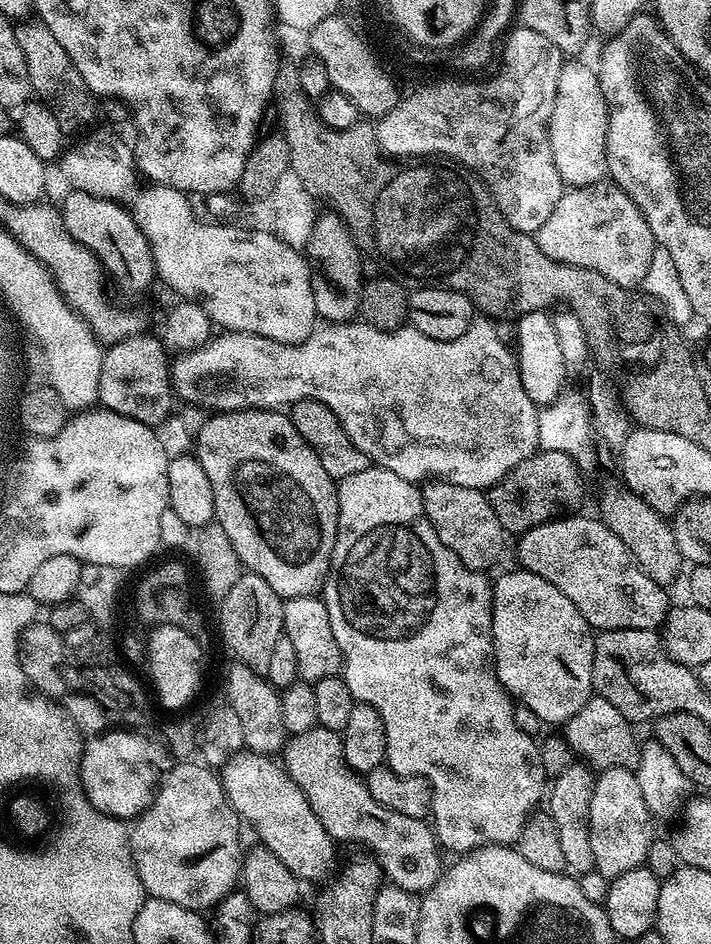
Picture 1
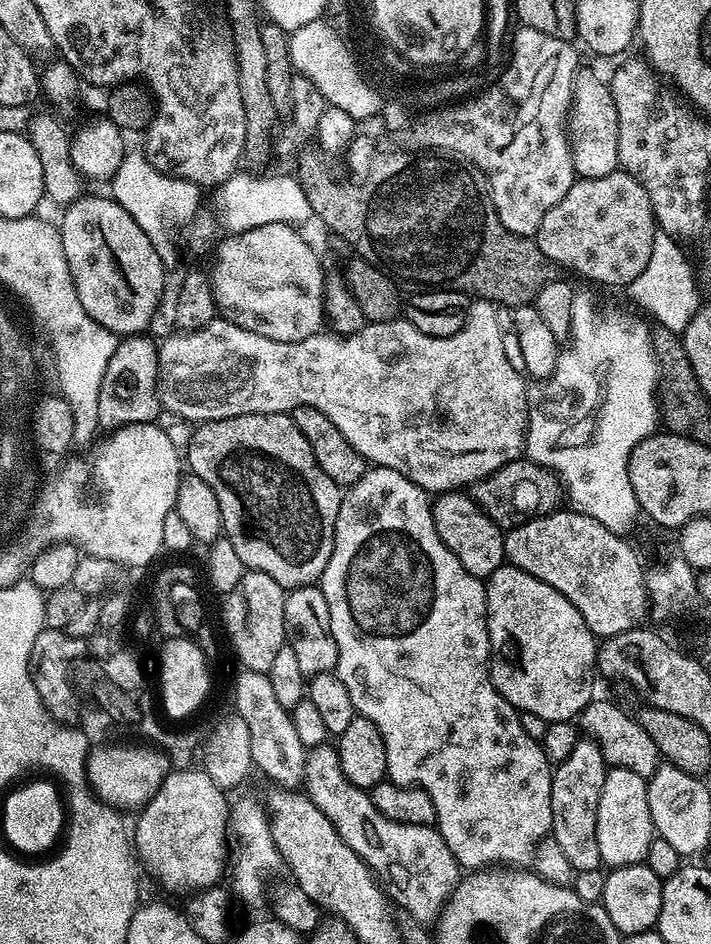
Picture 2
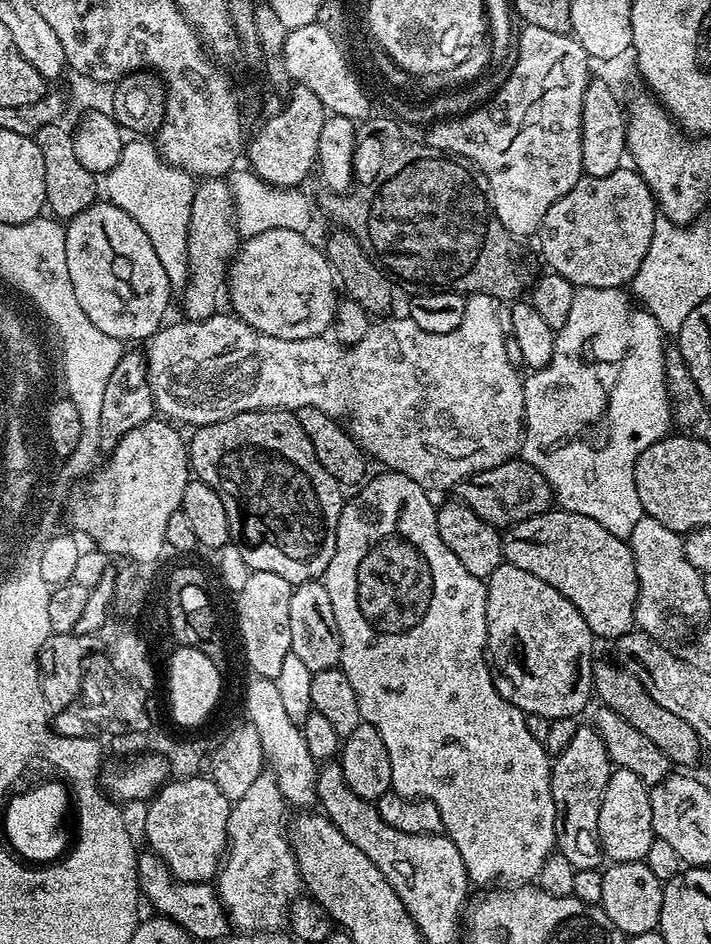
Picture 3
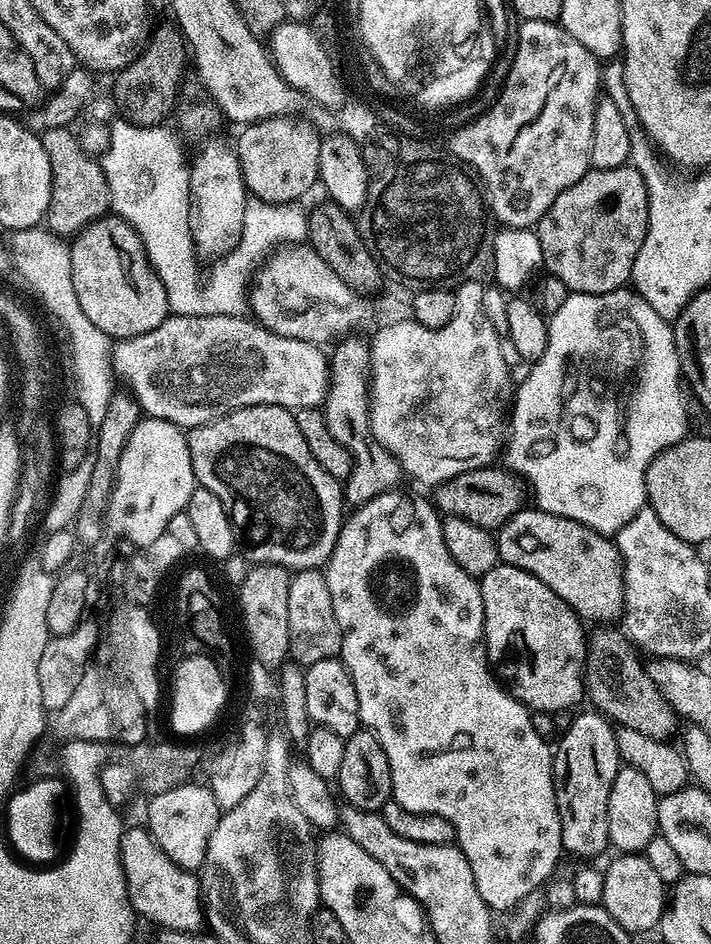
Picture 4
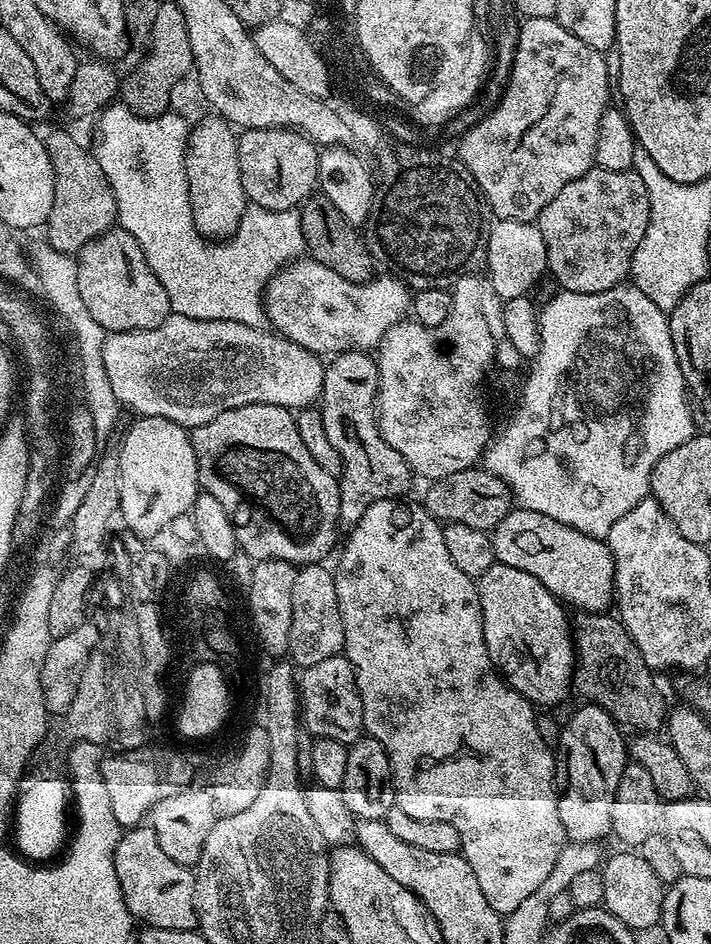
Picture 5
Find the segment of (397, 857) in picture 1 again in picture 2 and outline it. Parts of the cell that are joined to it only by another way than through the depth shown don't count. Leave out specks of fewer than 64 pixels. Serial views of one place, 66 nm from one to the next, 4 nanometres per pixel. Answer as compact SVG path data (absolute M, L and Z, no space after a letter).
M325 742L307 749L303 791L312 799L314 806L330 818L342 842L346 842L354 854L361 856L381 881L389 880L400 891L396 900L408 907L409 914L413 916L410 916L411 919L420 926L431 925L462 879L459 862L454 854L450 854L450 846L446 846L442 834L435 827L410 826L383 816L378 806L374 806L371 795L365 789L354 786L354 782L342 774L339 751L330 745Z

